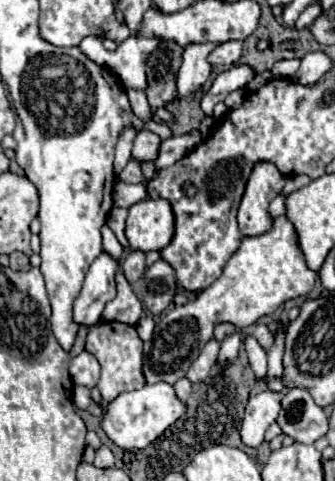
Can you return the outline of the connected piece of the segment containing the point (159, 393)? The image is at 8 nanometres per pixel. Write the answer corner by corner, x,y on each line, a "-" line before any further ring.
157,382
155,386
123,392
117,400
113,400
107,406
107,414
103,416
103,430
117,446
125,450
141,450
147,448
153,440
157,440
185,412
187,406
175,396
173,386
167,382

